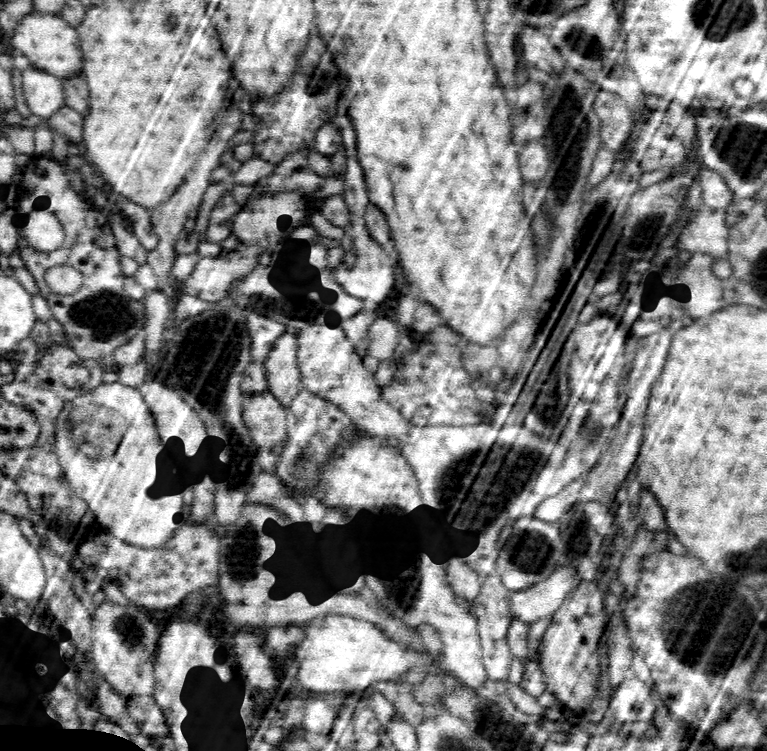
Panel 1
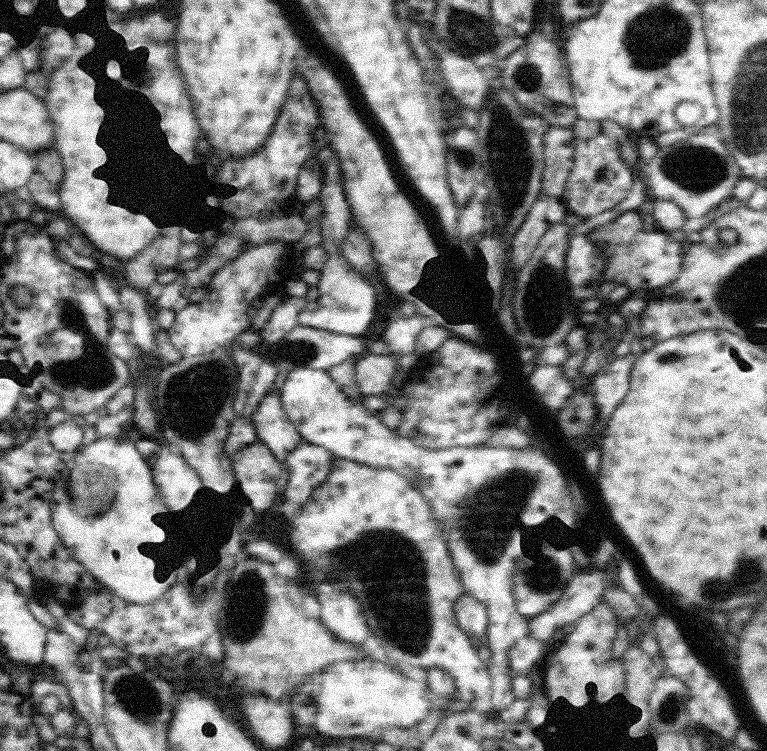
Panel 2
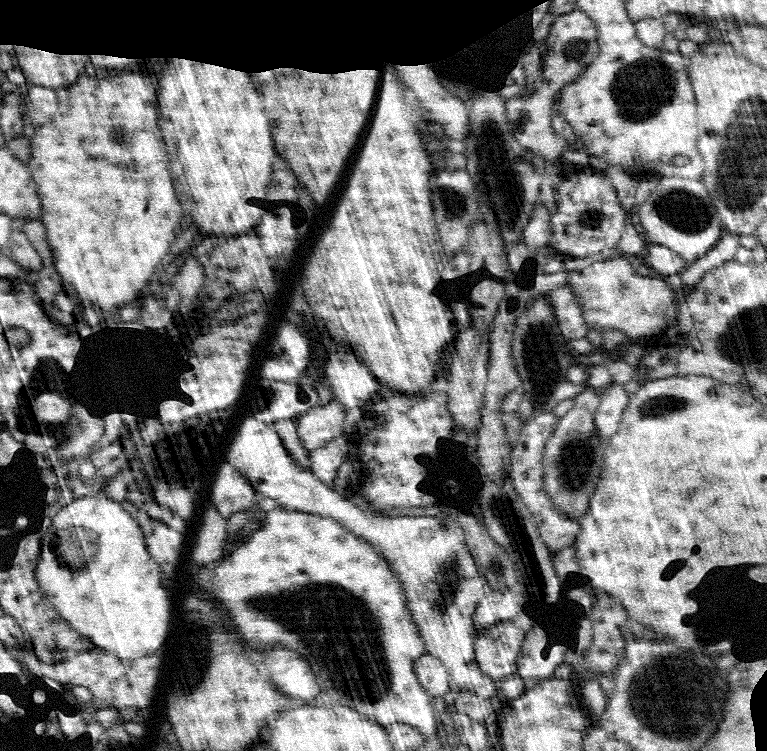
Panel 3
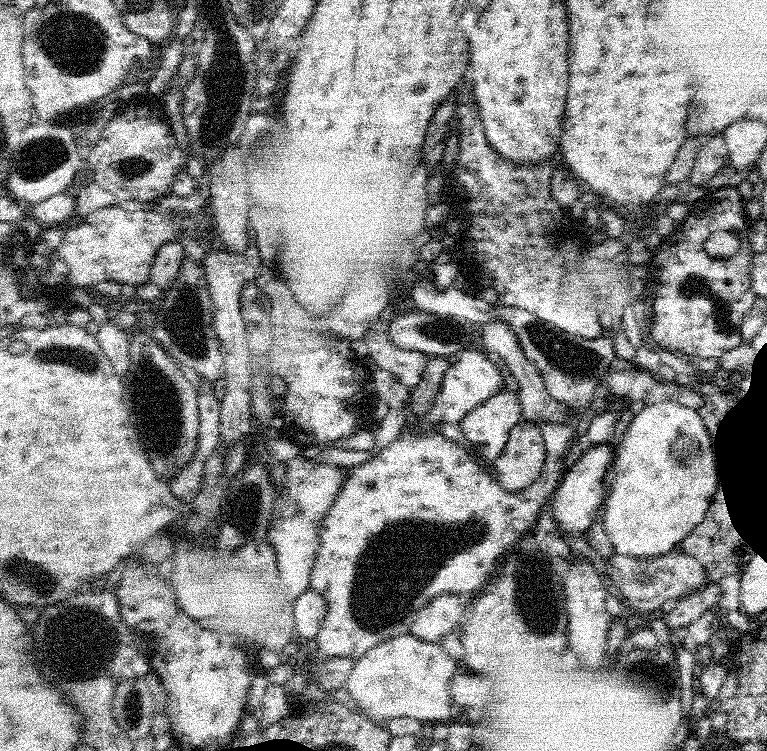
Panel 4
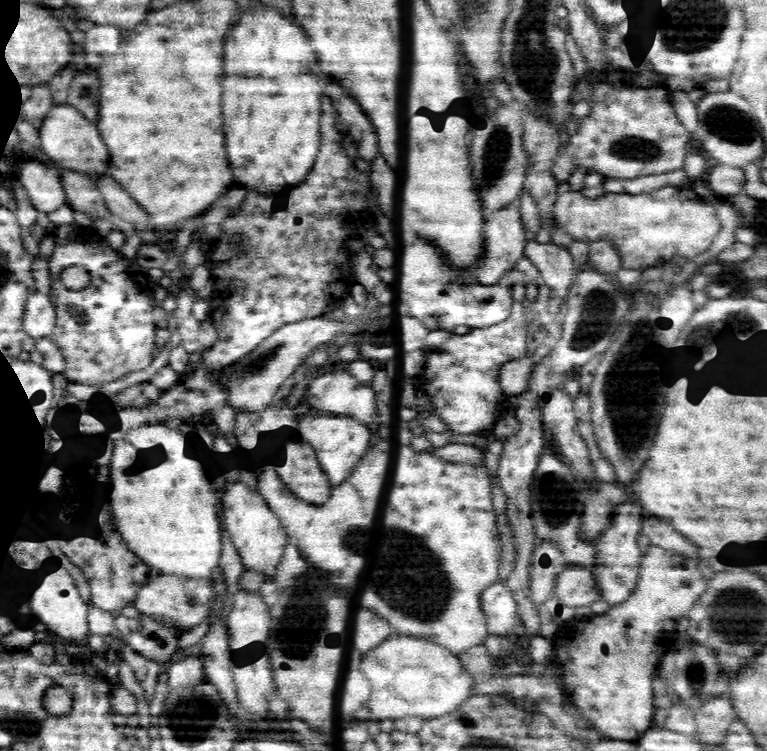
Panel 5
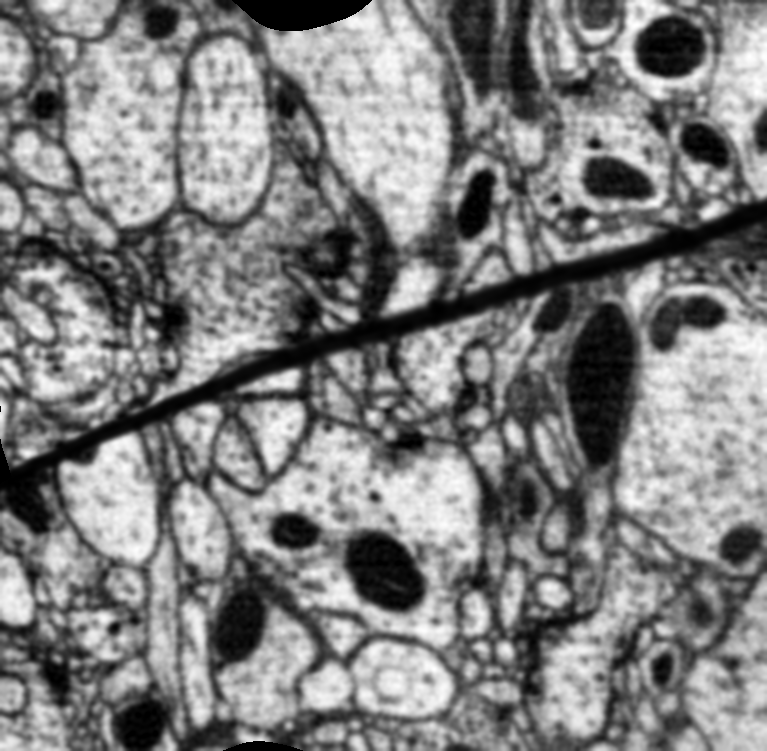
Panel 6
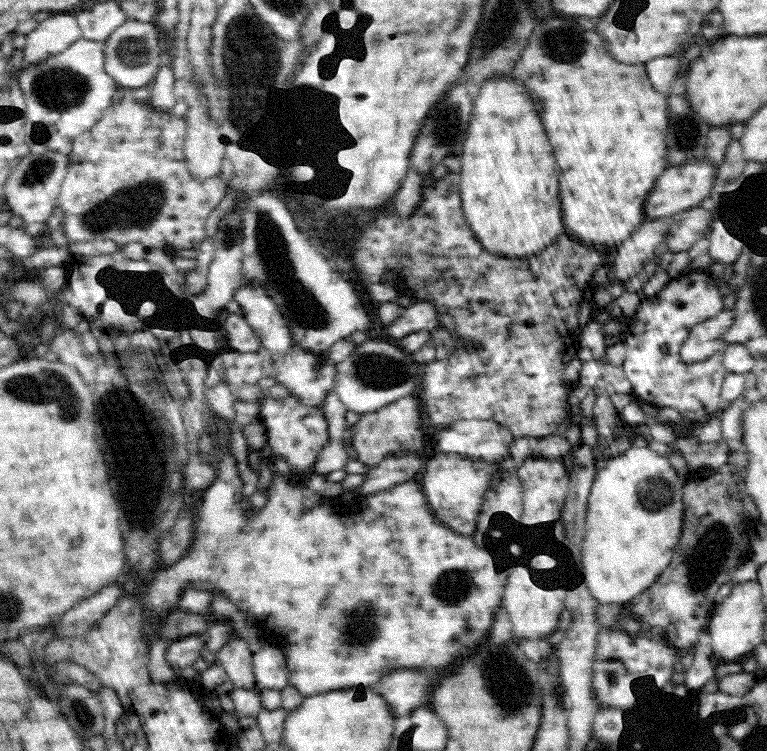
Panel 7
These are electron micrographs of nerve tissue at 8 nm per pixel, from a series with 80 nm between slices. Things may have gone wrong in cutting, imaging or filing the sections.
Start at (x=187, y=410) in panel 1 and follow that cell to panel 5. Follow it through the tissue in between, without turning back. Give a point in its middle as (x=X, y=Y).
(x=255, y=528)

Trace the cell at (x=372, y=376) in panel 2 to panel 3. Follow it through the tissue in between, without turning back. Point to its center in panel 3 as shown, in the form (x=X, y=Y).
(x=316, y=429)

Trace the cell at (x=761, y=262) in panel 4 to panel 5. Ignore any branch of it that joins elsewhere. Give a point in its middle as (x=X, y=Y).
(x=39, y=318)

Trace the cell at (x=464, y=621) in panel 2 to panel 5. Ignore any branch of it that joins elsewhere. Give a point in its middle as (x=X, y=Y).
(x=501, y=612)

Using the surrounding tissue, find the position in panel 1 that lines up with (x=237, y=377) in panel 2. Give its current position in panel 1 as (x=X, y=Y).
(x=252, y=326)

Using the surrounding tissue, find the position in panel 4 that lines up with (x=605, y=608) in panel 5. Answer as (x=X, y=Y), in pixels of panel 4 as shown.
(x=208, y=621)

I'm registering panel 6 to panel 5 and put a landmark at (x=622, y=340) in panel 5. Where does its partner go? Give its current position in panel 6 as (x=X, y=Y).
(x=587, y=327)

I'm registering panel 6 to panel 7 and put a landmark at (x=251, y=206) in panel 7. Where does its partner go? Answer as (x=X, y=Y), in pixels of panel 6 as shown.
(x=487, y=178)

